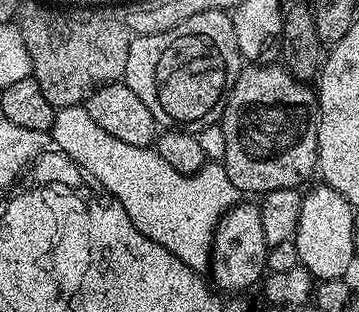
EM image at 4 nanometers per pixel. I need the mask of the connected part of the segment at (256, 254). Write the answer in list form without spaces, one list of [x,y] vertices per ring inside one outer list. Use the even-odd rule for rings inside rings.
[[[244,199],[220,220],[212,244],[212,264],[210,281],[221,294],[240,295],[243,289],[259,282],[265,276],[268,264],[269,244],[266,235],[262,235],[262,215],[259,204]]]

